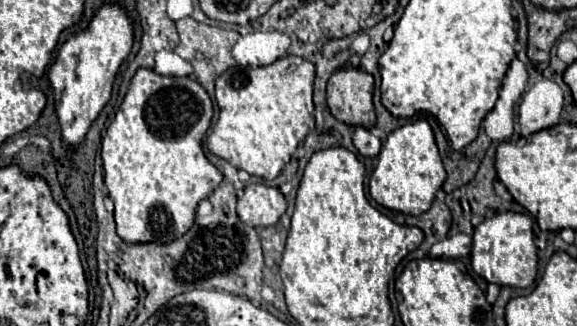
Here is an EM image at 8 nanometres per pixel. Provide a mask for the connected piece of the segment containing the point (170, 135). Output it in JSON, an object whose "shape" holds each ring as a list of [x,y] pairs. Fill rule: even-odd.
{"shape":[[[144,67],[136,71],[124,101],[102,139],[104,185],[108,195],[114,199],[118,235],[126,243],[170,243],[192,227],[198,201],[206,199],[208,193],[214,191],[222,181],[222,173],[206,159],[202,149],[202,139],[210,127],[212,115],[212,101],[196,79],[164,77]]]}

